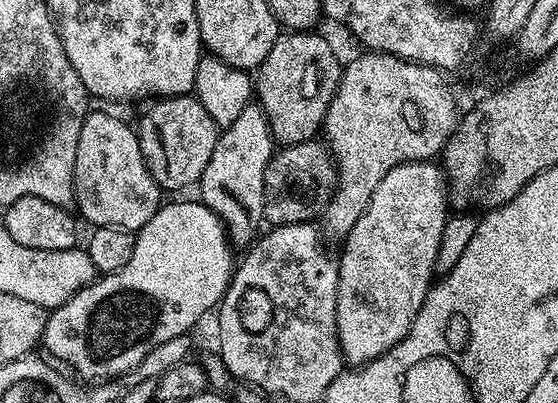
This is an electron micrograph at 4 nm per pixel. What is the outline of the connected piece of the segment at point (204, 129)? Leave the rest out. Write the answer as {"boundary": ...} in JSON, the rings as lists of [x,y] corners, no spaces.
{"boundary":[[[193,94],[166,96],[150,104],[153,105],[146,110],[141,125],[135,128],[147,170],[151,170],[162,190],[196,185],[207,162],[211,162],[211,154],[215,154],[219,135],[217,123]]]}

